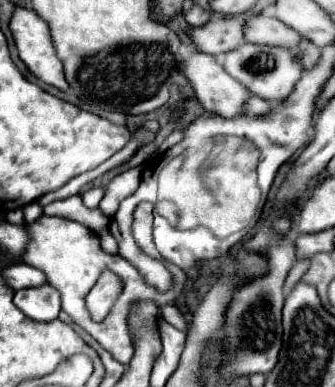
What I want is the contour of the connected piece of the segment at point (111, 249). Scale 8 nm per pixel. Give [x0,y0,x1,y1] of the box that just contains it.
[97,229,117,253]

